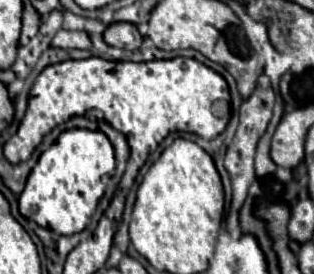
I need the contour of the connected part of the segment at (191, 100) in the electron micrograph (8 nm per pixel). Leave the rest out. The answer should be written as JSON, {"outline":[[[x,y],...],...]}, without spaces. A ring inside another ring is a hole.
{"outline":[[[88,57],[80,61],[62,61],[48,65],[30,89],[28,109],[18,127],[18,135],[40,141],[56,125],[74,115],[86,115],[90,109],[100,109],[104,119],[124,133],[130,141],[130,163],[138,169],[160,141],[172,131],[192,133],[204,139],[214,139],[228,125],[228,115],[212,113],[216,101],[228,101],[230,91],[222,75],[208,69],[204,63],[186,57],[160,59],[148,63],[106,61]]]}

